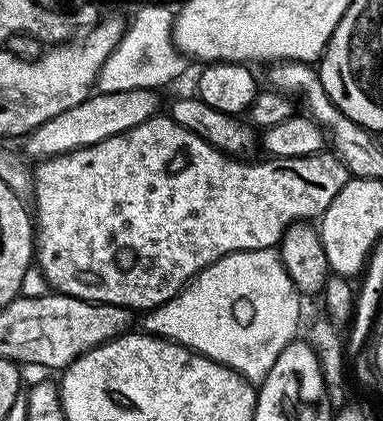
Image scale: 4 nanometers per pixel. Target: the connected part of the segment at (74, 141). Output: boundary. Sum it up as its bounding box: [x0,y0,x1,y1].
[23,88,161,162]

